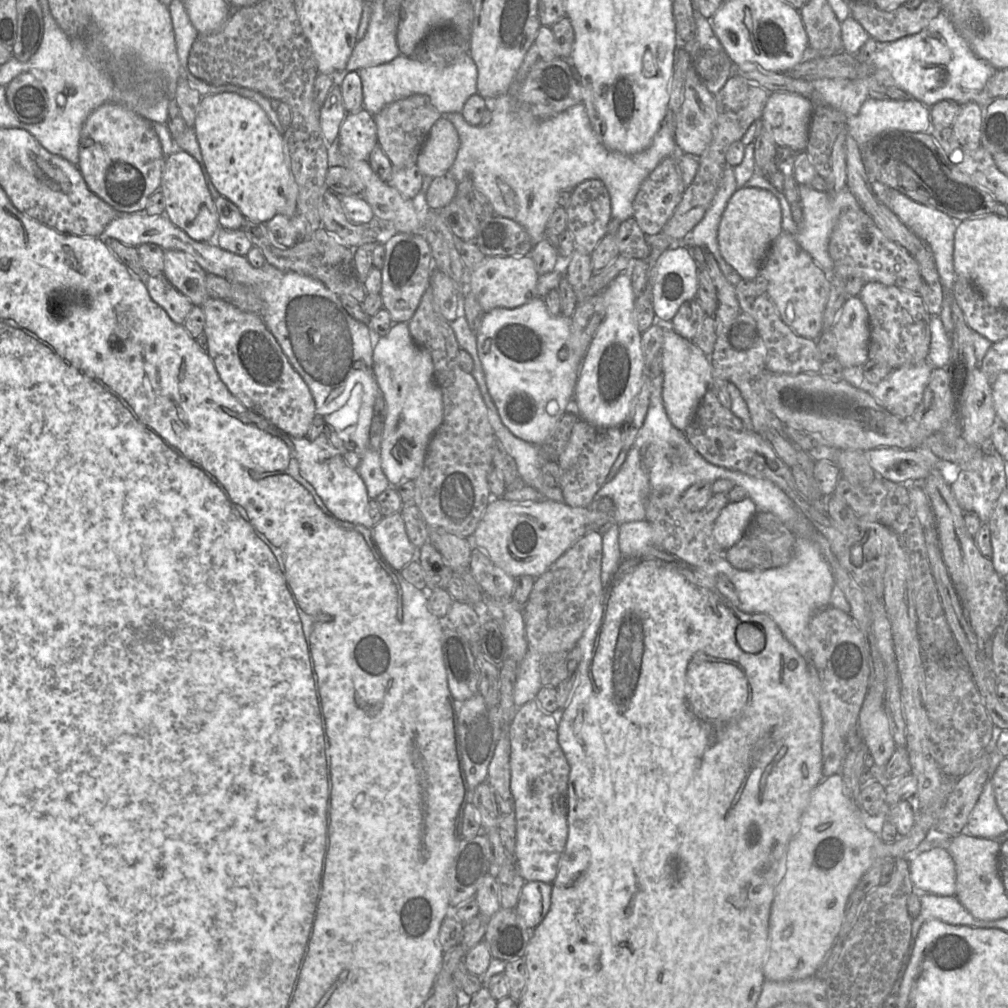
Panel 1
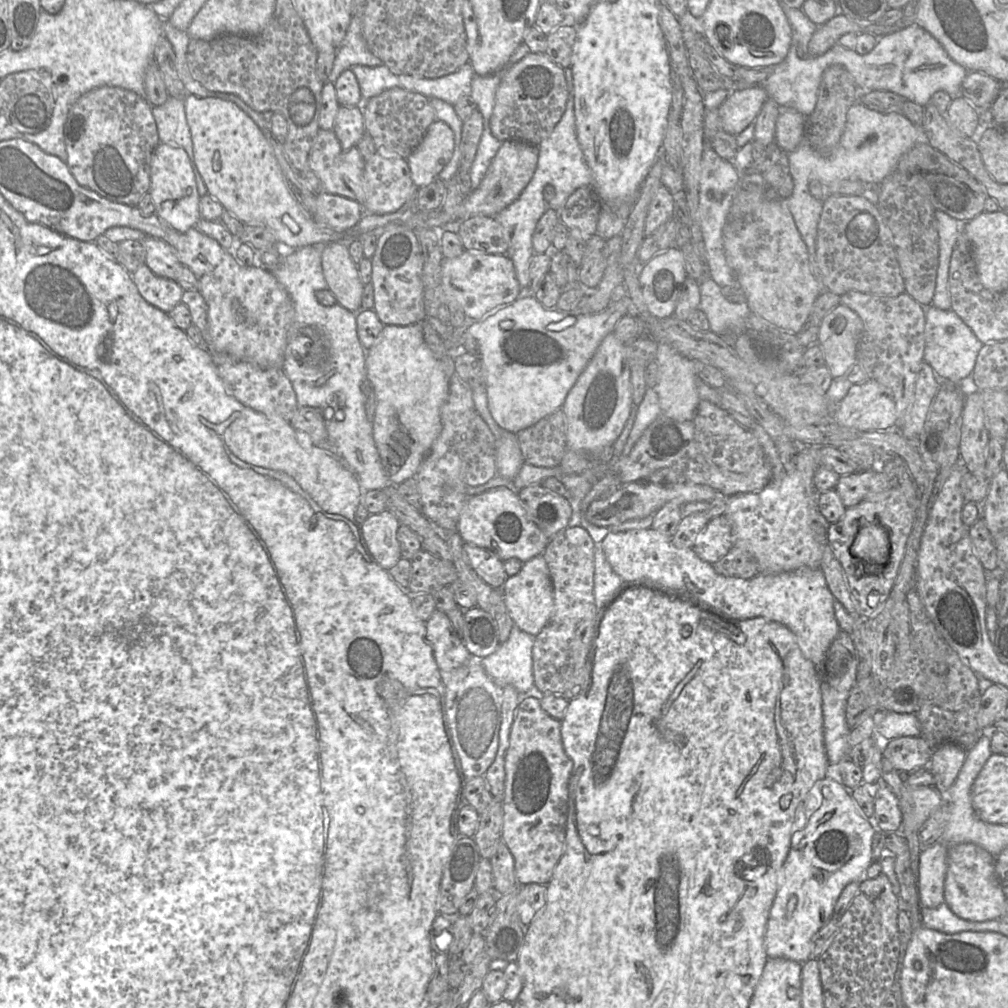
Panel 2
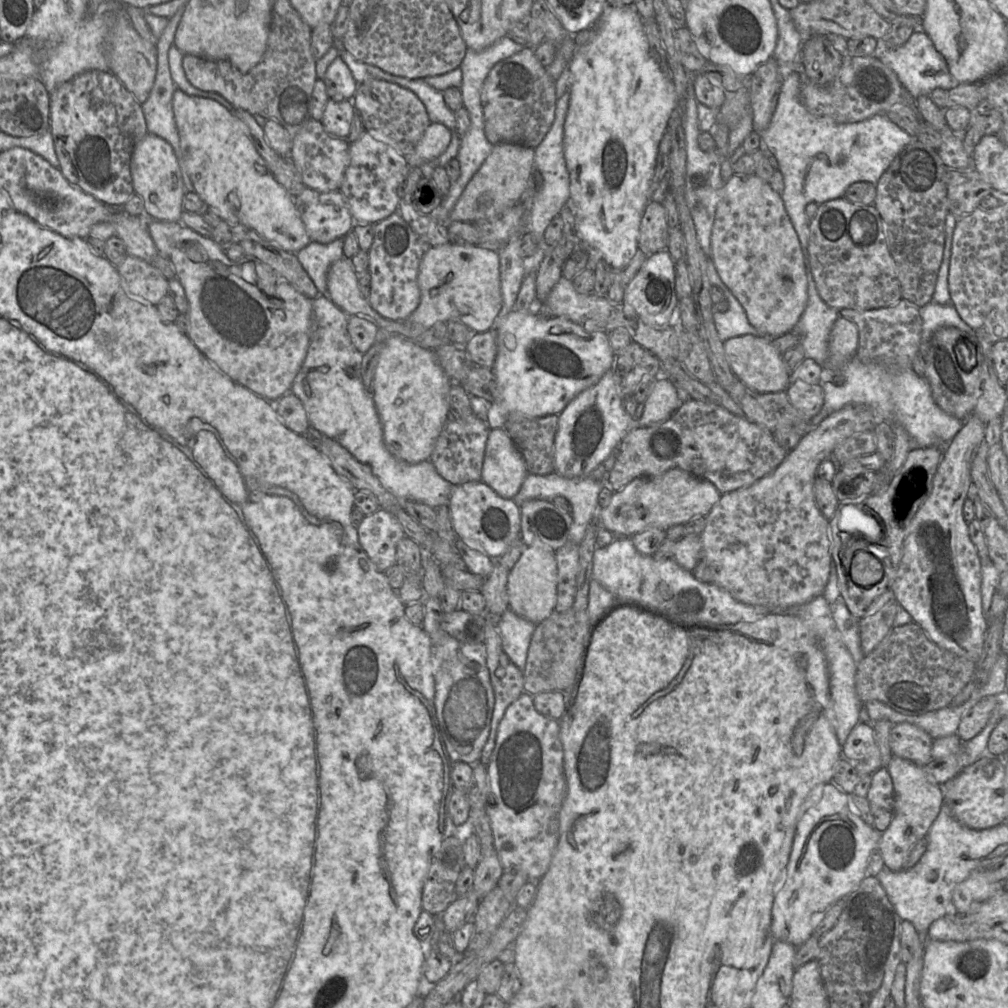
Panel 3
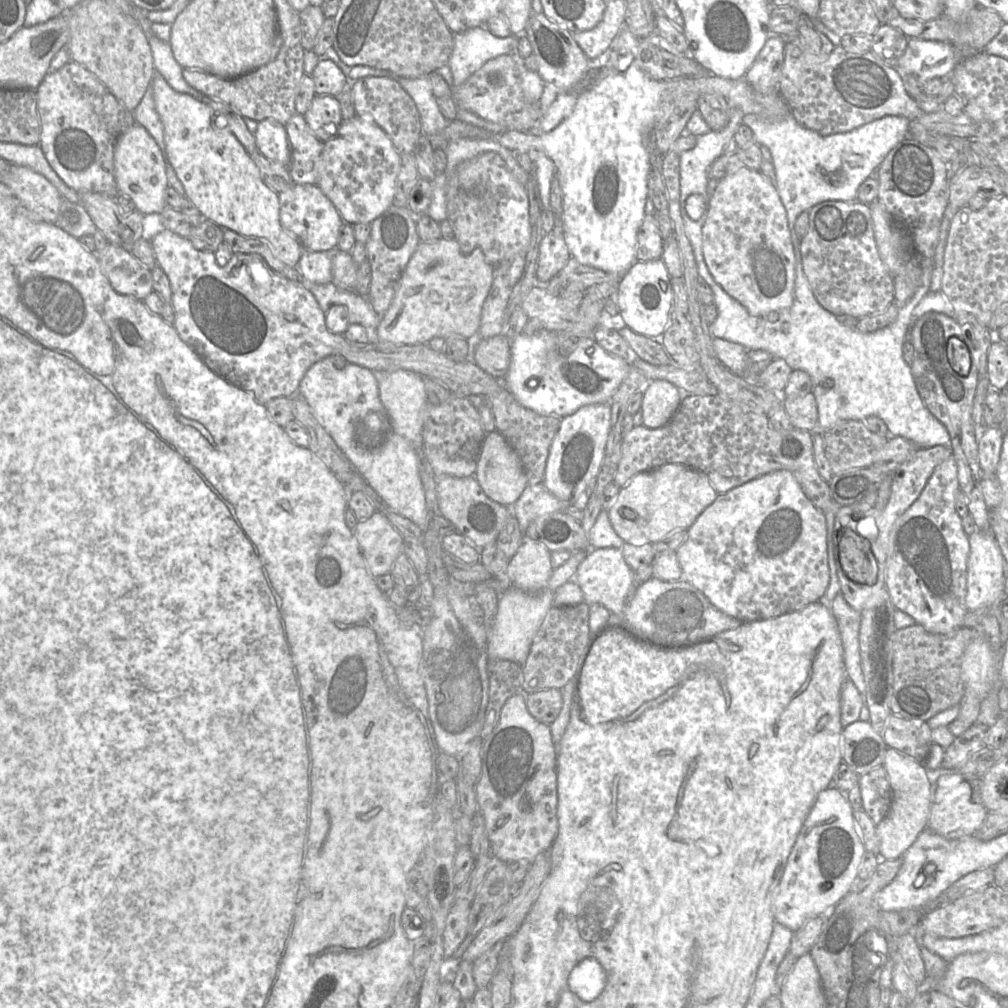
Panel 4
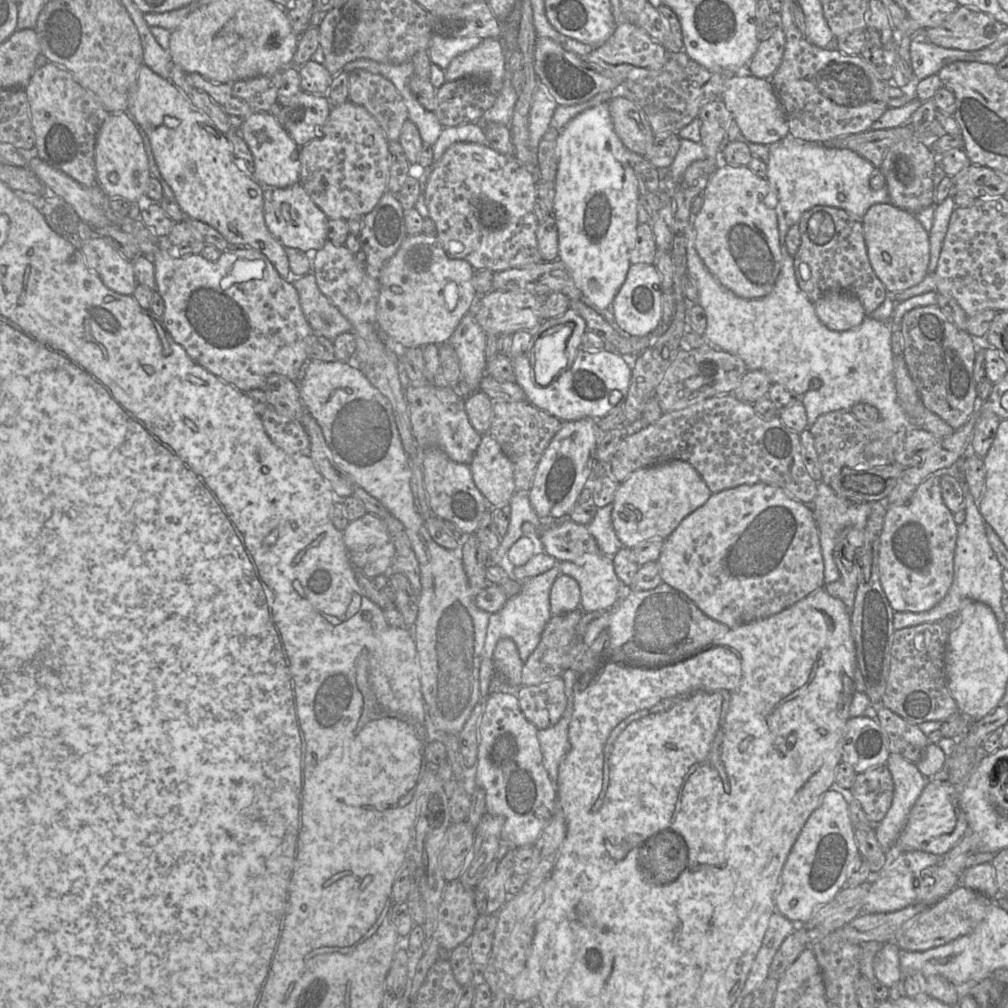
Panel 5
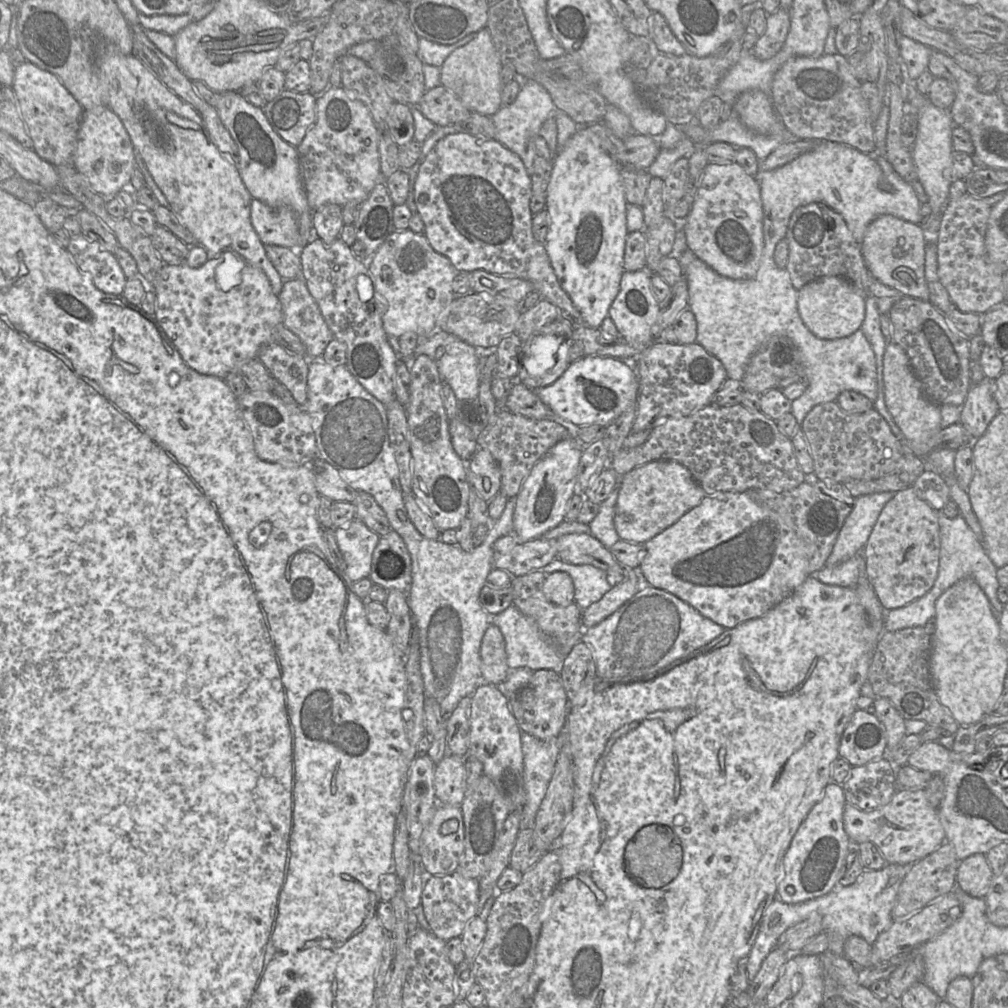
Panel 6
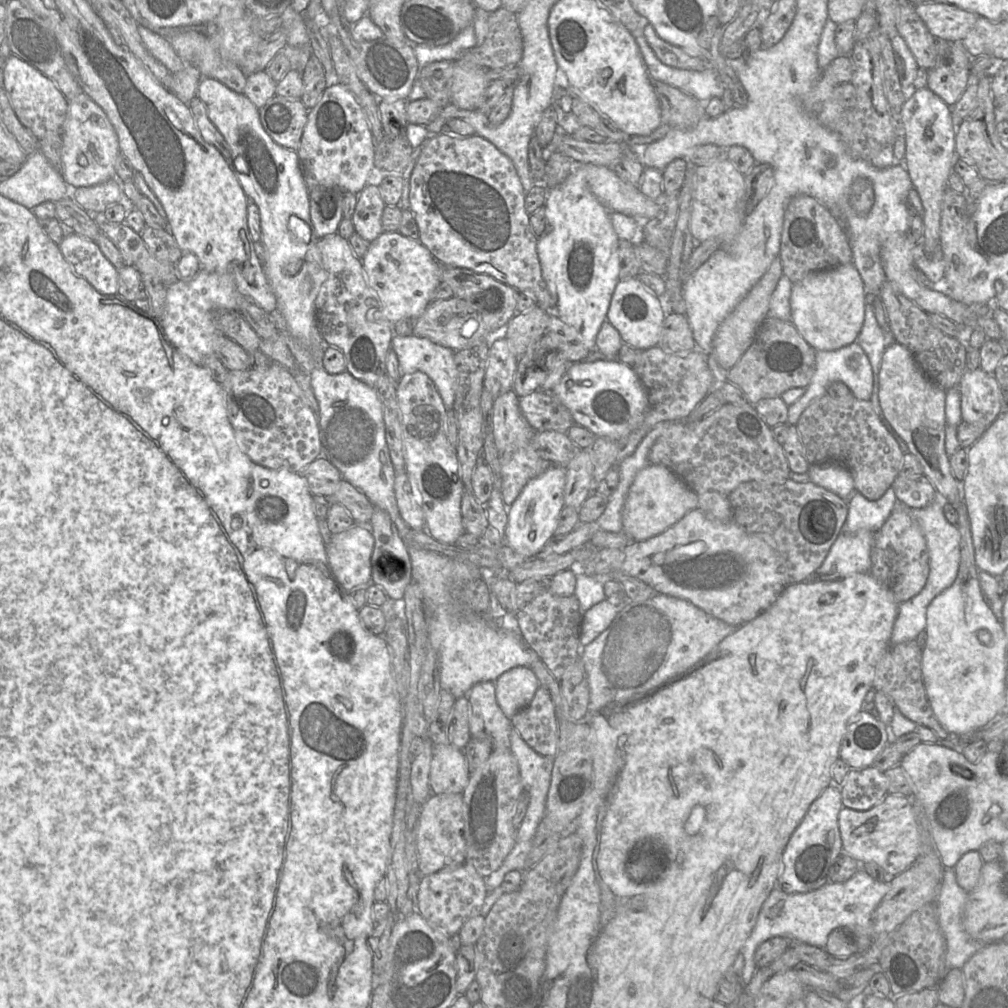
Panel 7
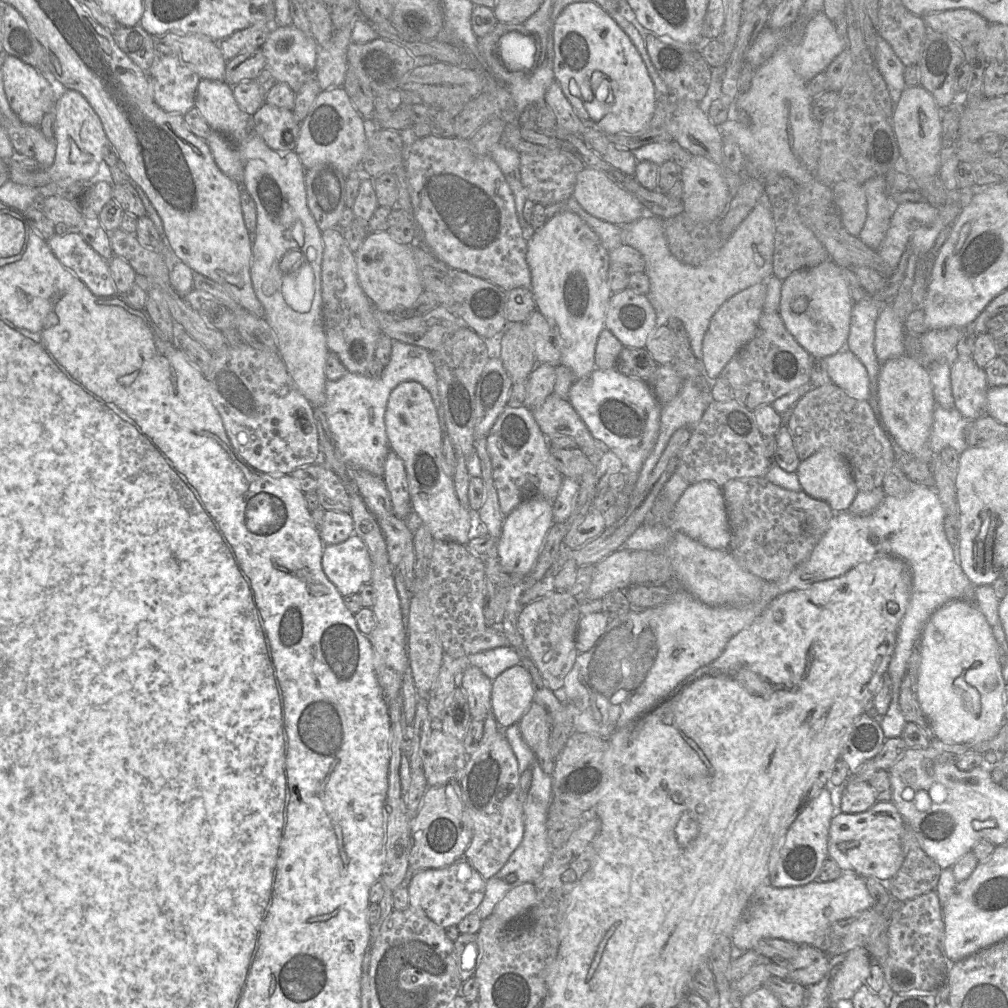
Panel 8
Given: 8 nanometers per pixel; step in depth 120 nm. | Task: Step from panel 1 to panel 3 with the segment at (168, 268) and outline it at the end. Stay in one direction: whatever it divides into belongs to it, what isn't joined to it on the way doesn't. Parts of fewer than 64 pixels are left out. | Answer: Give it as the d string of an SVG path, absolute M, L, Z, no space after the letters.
M116 208L109 221L116 235L125 244L128 255L152 264L159 251L148 231L146 215L129 215L122 208Z

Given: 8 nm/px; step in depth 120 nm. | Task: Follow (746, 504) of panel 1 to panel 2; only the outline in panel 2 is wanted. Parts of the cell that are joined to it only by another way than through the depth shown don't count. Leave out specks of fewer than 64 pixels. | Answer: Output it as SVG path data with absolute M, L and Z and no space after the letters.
M720 515L710 520L697 535L692 548L699 558L713 564L722 558L733 544L732 526L724 515Z

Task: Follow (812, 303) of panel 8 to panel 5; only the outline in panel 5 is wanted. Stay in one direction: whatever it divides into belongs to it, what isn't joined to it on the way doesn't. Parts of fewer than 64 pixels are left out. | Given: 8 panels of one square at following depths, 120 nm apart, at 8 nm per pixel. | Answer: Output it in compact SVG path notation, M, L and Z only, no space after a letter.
M830 291L814 302L818 319L833 331L850 330L866 318L860 300L844 291Z

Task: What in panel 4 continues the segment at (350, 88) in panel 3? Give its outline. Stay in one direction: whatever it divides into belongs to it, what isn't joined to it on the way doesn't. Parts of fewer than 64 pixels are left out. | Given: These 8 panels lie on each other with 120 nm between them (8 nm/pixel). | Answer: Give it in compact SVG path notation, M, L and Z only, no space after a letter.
M329 59L319 60L311 77L316 95L320 96L336 96L350 86L350 80L342 69Z

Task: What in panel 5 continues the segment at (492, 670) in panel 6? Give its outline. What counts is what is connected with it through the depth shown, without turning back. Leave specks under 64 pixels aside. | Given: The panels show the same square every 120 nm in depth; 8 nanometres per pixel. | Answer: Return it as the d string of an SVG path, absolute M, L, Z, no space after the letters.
M500 639L493 652L493 674L500 676L509 686L521 685L523 662L511 639Z

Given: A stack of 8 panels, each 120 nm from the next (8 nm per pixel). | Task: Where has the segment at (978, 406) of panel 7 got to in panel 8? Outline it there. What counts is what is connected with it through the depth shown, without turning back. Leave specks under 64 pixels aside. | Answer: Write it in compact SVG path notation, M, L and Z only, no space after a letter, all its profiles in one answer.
M957 355L950 366L950 382L955 408L968 420L986 414L986 396L989 388L984 369L980 368L972 356Z

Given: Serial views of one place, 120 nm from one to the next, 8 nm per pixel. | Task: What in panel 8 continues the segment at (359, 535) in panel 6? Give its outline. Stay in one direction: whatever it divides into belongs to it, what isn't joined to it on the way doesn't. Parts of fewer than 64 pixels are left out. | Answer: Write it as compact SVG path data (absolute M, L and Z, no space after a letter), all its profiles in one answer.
M356 534L342 543L325 545L322 568L342 596L359 593L363 586L371 584L370 554Z

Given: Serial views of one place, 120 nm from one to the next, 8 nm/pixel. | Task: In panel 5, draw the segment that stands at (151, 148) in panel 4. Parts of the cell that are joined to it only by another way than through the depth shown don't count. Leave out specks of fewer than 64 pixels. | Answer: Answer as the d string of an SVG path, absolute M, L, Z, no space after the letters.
M110 113L100 127L95 144L97 184L109 198L124 198L138 202L146 197L146 188L152 177L142 135L132 117L125 113Z

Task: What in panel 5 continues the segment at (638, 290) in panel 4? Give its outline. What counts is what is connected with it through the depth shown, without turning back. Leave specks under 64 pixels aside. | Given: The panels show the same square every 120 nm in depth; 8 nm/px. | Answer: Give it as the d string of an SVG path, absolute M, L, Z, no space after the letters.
M631 264L626 279L612 302L618 332L635 337L654 332L662 320L662 293L661 278L654 264Z

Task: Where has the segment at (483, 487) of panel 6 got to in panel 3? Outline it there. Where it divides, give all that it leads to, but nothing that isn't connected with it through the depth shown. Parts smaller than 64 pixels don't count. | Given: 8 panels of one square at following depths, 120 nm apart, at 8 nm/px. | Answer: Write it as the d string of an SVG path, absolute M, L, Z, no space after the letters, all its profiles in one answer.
M490 429L482 465L481 481L499 496L512 499L528 474L525 460L509 434L503 429Z

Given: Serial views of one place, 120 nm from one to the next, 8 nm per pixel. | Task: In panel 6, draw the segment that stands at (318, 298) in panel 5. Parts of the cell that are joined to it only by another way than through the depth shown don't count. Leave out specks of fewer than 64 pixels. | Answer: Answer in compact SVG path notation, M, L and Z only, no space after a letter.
M302 277L283 282L278 296L283 325L299 337L310 360L322 359L327 345L334 339L320 309Z

